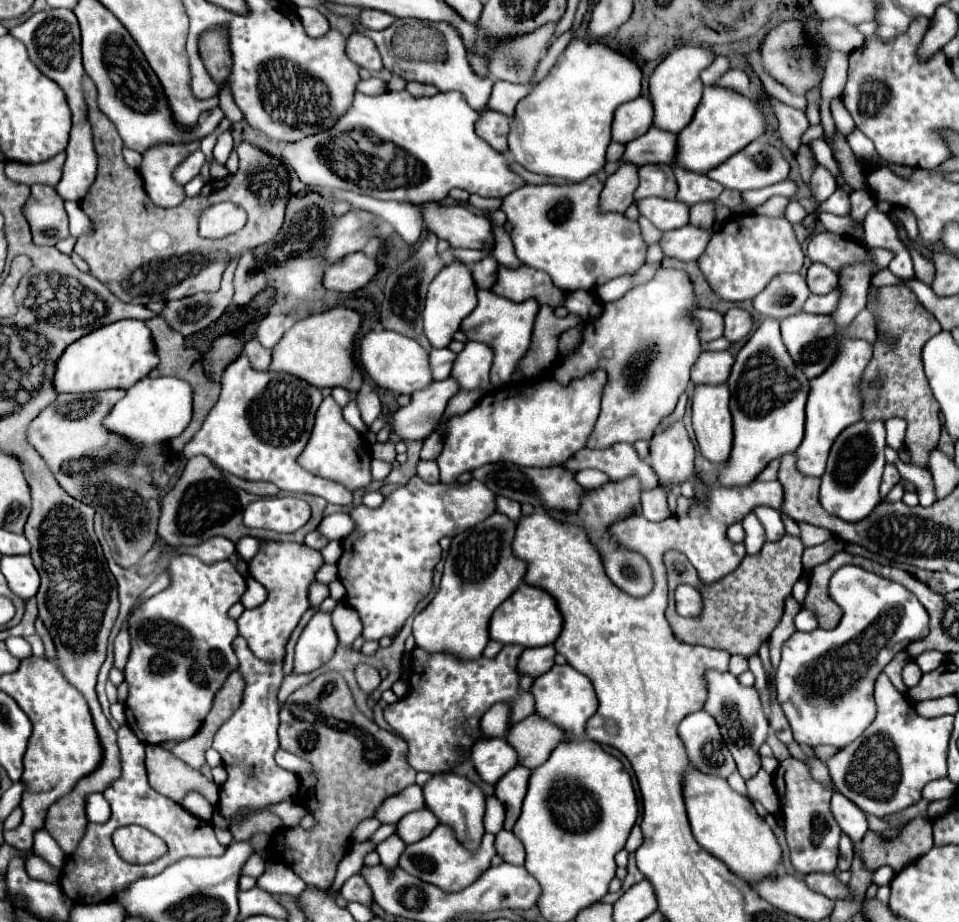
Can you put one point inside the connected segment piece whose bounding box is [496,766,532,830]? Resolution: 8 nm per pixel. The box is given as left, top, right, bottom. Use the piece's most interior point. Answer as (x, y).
(511, 789)

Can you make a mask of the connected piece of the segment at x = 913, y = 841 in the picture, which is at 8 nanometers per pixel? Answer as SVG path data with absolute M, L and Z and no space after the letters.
M916 818L902 830L902 836L894 840L884 840L870 830L862 844L856 846L856 850L860 852L866 868L878 870L880 866L892 866L892 870L900 872L916 858L924 856L932 846L934 842L930 820Z

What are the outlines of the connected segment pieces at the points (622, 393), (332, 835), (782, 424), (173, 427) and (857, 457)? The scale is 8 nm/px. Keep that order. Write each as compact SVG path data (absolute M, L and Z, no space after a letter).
M660 268L648 284L636 286L620 300L604 304L602 316L586 322L580 348L552 366L552 374L562 384L598 368L608 372L602 412L588 448L650 440L660 420L672 414L680 394L688 388L690 368L702 352L696 322L688 318L692 308L696 308L696 302L690 278L680 270Z
M324 672L288 696L280 710L278 738L280 748L308 760L316 768L316 780L306 780L304 790L308 792L298 794L296 800L318 820L318 824L312 830L304 830L298 826L294 830L284 832L284 846L286 850L290 850L290 854L294 854L294 860L288 864L306 884L328 888L334 880L340 858L346 854L348 840L354 828L362 820L374 818L376 810L388 796L394 796L406 786L416 784L416 772L406 762L408 746L400 736L382 730L376 722L372 722L358 710L346 680L338 672Z
M766 318L738 352L728 384L734 388L730 398L734 446L728 464L720 470L720 484L738 486L752 482L770 460L796 452L796 446L800 446L804 438L804 408L810 392L810 380L794 364L782 344L780 322Z
M162 376L144 378L126 390L126 396L116 402L114 410L104 420L104 426L112 432L124 434L136 446L150 446L152 442L170 440L178 436L192 418L192 386L186 380Z
M860 420L858 424L848 426L836 438L836 442L832 444L832 452L828 456L826 472L822 474L820 502L824 510L848 522L858 522L874 510L874 506L882 500L880 480L886 464L884 448L886 448L884 420L872 420L872 422Z

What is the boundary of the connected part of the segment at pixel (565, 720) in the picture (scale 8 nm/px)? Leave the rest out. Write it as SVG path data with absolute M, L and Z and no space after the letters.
M568 664L566 666L552 666L546 674L538 676L534 680L532 692L534 692L534 700L536 700L536 712L544 714L544 718L562 726L562 730L568 736L582 736L588 718L598 708L598 698L594 694L592 682Z

